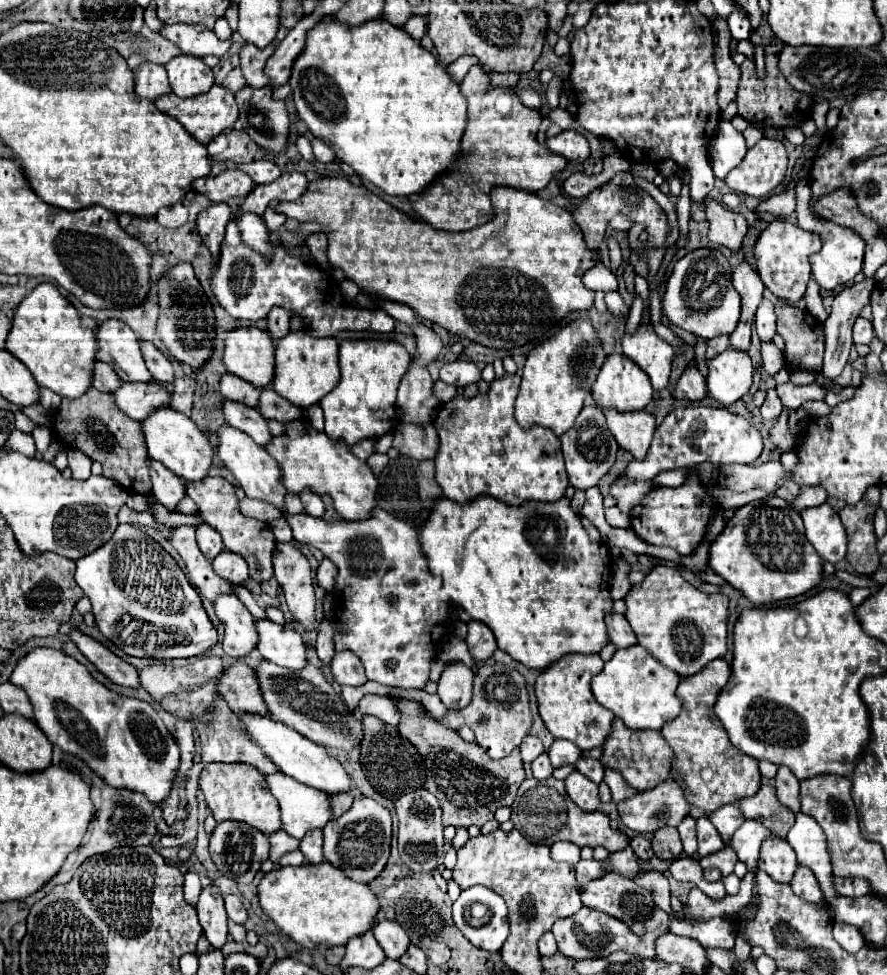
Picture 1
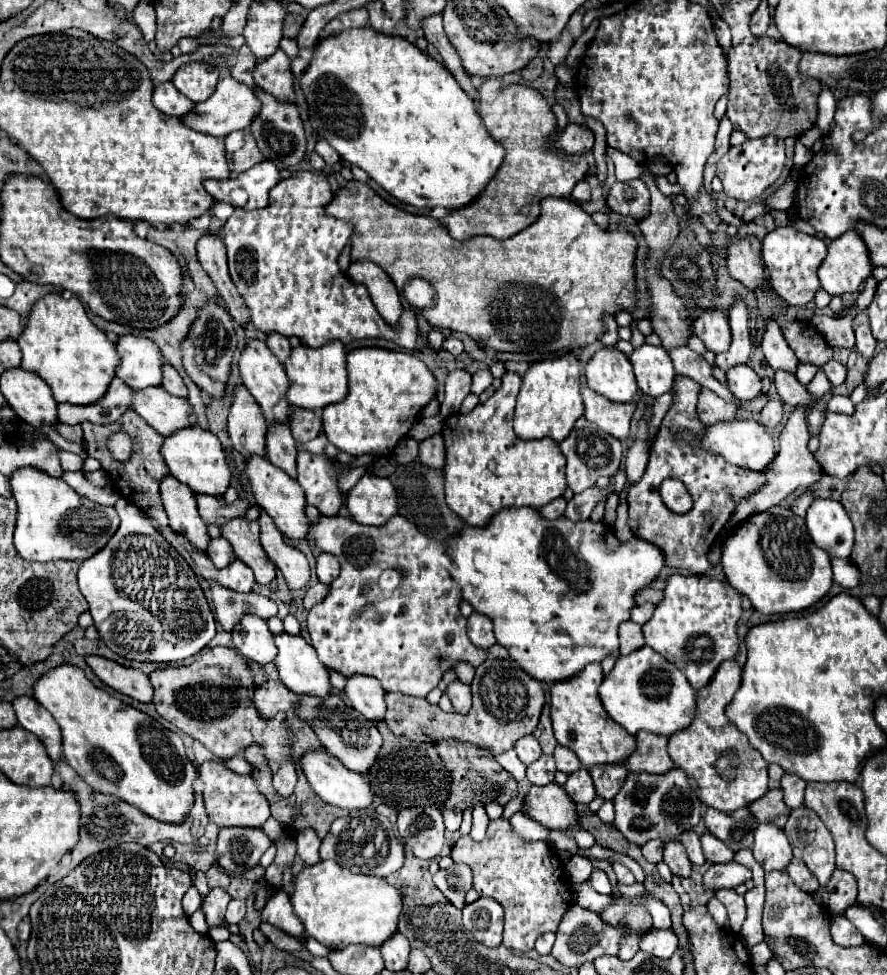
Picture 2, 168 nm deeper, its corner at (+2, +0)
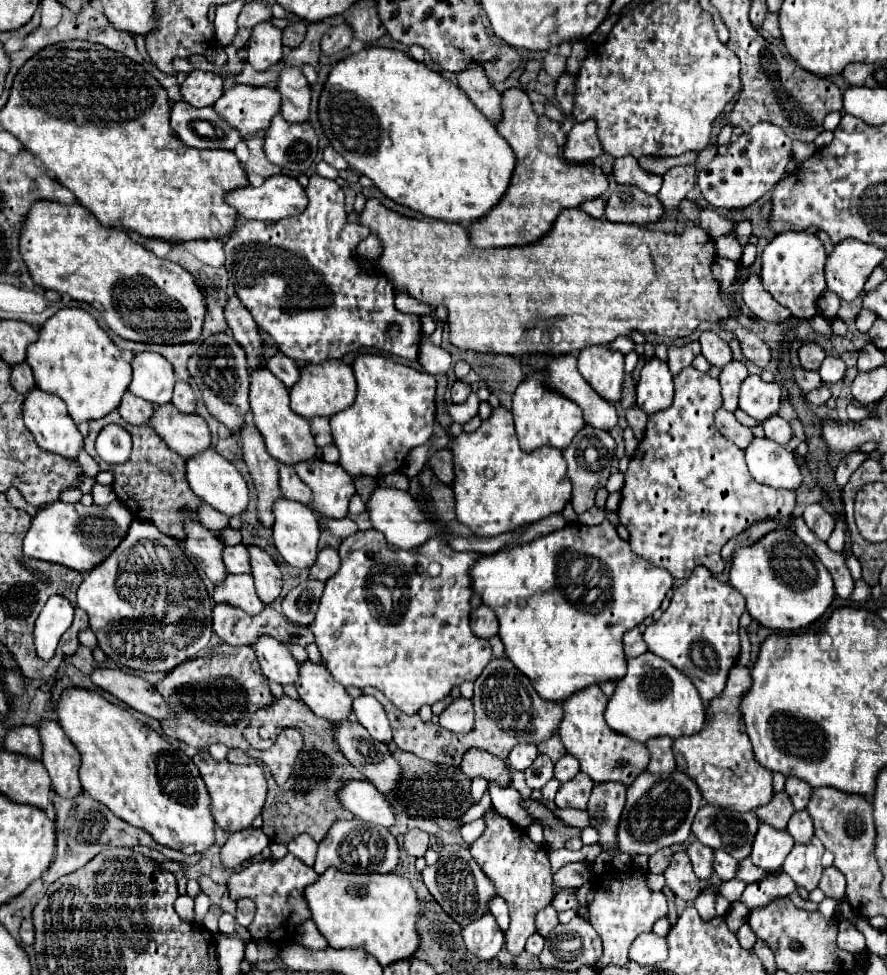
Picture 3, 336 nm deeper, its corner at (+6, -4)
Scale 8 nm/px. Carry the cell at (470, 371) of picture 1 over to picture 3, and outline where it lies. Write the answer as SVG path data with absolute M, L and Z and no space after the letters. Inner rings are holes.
M456 381L450 389L450 399L452 399L452 403L464 403L470 393L472 393L472 387L468 383Z

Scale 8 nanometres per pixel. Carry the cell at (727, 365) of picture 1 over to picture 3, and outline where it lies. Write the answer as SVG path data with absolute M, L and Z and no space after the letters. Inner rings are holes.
M748 375L740 389L740 409L750 417L764 421L778 413L782 387L778 383L764 383L760 375Z

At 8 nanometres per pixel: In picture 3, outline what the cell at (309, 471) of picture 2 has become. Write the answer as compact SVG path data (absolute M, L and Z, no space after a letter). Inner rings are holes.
M312 457L294 465L300 479L312 489L316 511L328 519L344 519L348 503L356 493L352 477L338 465Z

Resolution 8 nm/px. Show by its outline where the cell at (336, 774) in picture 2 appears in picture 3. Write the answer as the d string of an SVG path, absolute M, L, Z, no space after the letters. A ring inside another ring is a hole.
M352 781L342 785L338 791L338 799L342 805L354 813L356 819L392 827L394 825L394 811L386 797L368 781Z

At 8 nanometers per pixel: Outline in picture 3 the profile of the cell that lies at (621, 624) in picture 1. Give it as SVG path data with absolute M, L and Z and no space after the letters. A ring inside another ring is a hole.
M632 629L628 631L628 635L624 635L624 651L626 651L626 657L640 657L642 653L648 651L648 645L644 643L642 639L642 633L638 629Z

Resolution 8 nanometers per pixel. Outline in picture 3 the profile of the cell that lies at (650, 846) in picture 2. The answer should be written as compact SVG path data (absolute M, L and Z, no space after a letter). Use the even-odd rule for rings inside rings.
M664 847L660 851L656 851L652 857L650 857L650 863L648 863L648 871L650 873L664 873L666 867L670 865L672 861L672 849L670 847Z

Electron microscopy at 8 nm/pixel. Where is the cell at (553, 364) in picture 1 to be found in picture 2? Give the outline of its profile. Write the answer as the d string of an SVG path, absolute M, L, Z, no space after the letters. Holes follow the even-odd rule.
M574 353L554 359L540 359L528 367L514 413L514 431L520 439L552 437L554 441L560 441L572 431L576 419L584 413L580 397L580 369L582 363Z

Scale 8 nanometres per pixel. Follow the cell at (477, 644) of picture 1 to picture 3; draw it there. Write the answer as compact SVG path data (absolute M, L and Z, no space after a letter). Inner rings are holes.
M480 605L478 609L472 611L470 615L470 627L472 631L482 637L482 639L490 639L492 635L498 633L498 619L494 615L494 611L486 605Z

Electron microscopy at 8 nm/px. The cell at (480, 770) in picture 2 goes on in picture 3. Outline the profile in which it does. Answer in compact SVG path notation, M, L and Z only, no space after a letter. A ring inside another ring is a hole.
M470 749L462 763L460 763L460 769L470 777L484 777L486 781L494 781L494 783L500 783L500 785L510 785L510 771L508 771L508 765L506 761L502 759L496 759L494 755L486 753L486 751L480 751L480 749Z

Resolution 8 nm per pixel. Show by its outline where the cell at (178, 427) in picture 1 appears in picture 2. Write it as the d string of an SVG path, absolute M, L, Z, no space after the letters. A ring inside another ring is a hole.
M198 425L184 427L184 429L174 431L172 435L164 437L160 453L162 453L162 459L168 465L170 473L178 481L186 483L194 493L224 495L224 491L230 485L230 467L226 463L226 455L222 451L218 437Z

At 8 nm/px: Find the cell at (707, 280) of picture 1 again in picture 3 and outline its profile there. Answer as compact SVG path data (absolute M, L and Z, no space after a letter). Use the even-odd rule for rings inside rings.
M704 331L700 335L700 345L702 345L702 355L708 359L712 367L724 367L732 361L730 347L716 333Z

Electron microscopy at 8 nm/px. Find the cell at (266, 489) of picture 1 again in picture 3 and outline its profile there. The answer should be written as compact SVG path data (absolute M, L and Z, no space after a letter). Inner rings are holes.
M288 499L276 501L274 509L276 521L274 521L274 545L278 553L284 557L284 561L298 569L310 569L318 557L318 543L320 543L320 527L316 521L316 515L304 507L302 503L292 503Z

